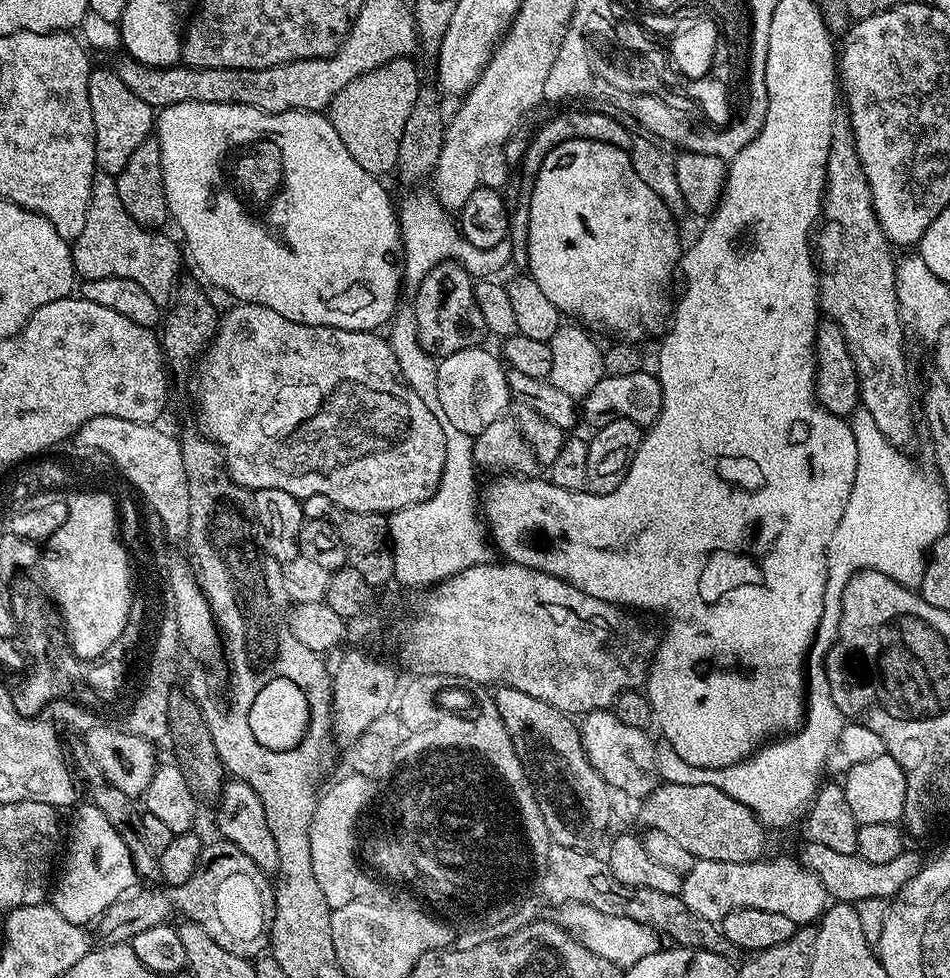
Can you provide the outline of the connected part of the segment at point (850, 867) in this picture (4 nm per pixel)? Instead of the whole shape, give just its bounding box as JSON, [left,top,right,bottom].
[798,843,922,904]

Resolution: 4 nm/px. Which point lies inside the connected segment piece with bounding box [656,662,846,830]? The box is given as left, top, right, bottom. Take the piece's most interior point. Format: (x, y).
(779, 780)

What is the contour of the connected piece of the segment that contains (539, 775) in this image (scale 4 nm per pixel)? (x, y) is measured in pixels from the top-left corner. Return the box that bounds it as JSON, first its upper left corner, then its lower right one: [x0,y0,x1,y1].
[494,687,613,849]

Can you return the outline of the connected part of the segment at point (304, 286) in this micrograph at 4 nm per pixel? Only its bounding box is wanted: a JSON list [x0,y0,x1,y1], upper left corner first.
[154,102,402,332]

